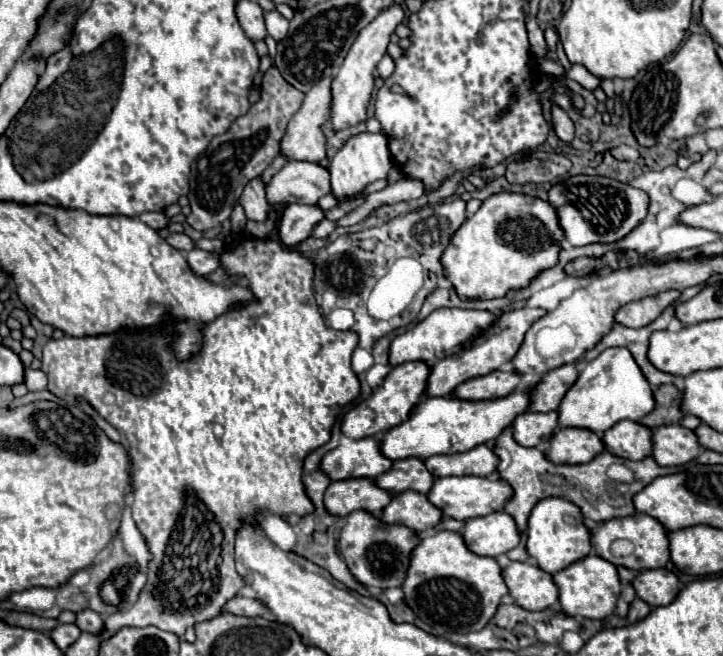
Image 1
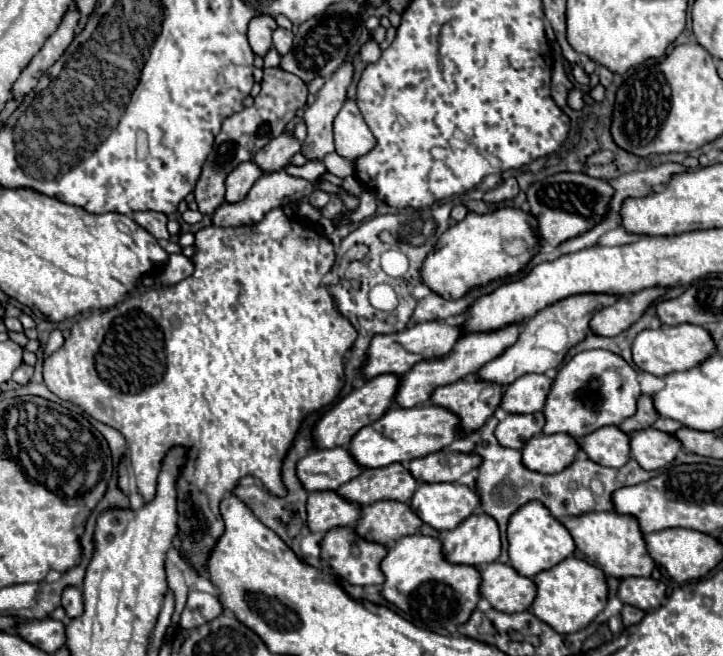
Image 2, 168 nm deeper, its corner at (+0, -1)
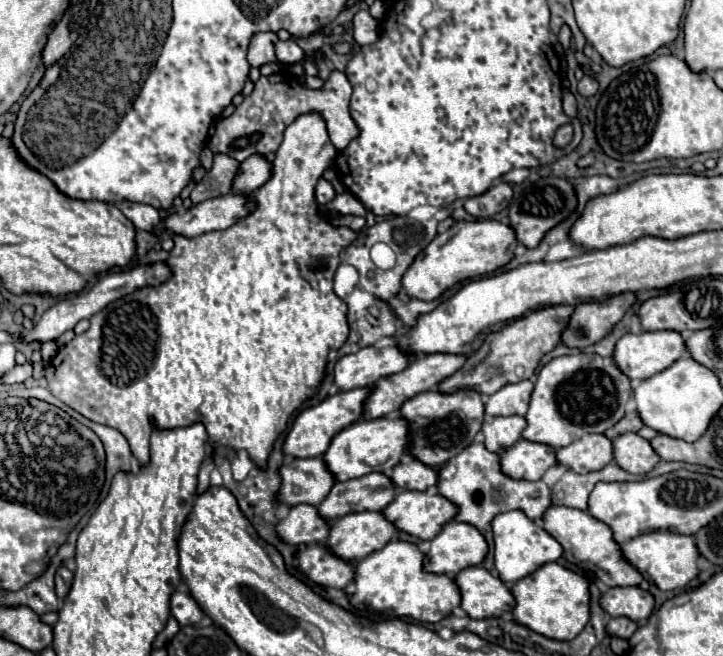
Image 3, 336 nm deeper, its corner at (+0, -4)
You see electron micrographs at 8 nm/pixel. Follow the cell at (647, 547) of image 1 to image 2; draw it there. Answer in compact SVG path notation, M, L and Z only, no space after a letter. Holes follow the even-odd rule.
M615 511L583 513L577 517L569 517L567 521L563 521L563 525L575 541L575 555L601 569L607 577L649 577L655 569L655 563L645 549L643 533L637 521L629 515L621 515Z

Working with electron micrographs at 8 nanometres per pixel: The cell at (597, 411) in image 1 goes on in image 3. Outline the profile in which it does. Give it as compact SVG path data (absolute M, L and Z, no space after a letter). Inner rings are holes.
M577 354L561 356L541 368L535 390L525 416L527 428L523 438L549 444L553 448L569 446L573 440L589 432L605 432L625 416L627 400L631 398L631 378L603 356Z

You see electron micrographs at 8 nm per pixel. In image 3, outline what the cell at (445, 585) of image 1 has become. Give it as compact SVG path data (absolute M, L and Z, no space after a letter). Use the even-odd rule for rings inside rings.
M393 540L385 548L363 558L355 568L355 592L351 594L353 606L371 606L373 610L391 616L409 616L421 624L441 622L451 616L451 610L461 604L461 588L455 578L423 570L425 554L413 542Z

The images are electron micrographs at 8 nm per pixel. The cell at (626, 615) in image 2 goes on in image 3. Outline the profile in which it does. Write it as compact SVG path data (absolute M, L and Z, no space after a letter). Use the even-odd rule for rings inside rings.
M617 616L607 622L607 632L613 636L619 636L619 638L629 638L635 630L637 630L637 622L633 622L631 618L625 618L625 616Z

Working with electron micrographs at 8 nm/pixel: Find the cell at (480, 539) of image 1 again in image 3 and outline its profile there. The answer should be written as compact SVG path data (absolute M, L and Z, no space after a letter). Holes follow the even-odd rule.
M453 520L433 538L431 550L425 556L425 570L457 576L461 570L481 564L487 552L489 544L475 526Z

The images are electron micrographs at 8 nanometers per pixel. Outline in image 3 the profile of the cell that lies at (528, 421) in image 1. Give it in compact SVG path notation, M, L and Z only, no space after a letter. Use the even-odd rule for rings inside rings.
M507 416L507 418L495 418L493 424L483 424L483 434L485 434L485 446L501 454L503 450L511 448L519 438L521 432L525 430L527 420L523 416Z

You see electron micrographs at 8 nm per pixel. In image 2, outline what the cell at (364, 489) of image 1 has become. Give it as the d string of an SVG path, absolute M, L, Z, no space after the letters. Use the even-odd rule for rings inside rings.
M317 491L307 497L307 525L311 533L325 533L335 527L353 527L359 507L349 505L335 491Z

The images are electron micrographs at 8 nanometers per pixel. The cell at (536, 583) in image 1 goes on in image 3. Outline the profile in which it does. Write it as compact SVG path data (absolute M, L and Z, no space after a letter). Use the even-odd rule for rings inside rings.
M483 566L465 568L455 580L461 588L461 608L471 618L499 618L515 608L515 596L509 586Z

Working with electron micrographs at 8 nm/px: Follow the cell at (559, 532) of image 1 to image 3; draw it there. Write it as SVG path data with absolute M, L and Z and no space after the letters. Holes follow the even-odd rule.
M521 510L497 516L497 520L493 520L493 538L495 538L495 568L501 580L505 580L505 584L515 584L517 580L533 574L543 564L555 562L563 556L563 546Z

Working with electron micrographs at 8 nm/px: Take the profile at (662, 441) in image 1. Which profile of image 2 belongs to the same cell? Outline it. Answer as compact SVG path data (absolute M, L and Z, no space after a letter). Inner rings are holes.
M641 429L631 435L631 457L645 469L661 469L671 463L681 451L681 443L663 431L657 429Z

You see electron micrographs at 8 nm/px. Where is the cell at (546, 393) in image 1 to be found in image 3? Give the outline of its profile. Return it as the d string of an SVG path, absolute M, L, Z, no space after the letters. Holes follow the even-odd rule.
M521 380L519 384L507 384L499 392L491 394L485 402L485 412L491 416L525 416L535 384Z

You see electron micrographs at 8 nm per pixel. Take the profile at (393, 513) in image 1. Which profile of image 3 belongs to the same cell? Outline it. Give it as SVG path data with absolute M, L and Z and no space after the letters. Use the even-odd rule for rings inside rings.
M355 512L341 516L331 526L325 546L343 560L363 560L389 544L399 530L383 512Z

